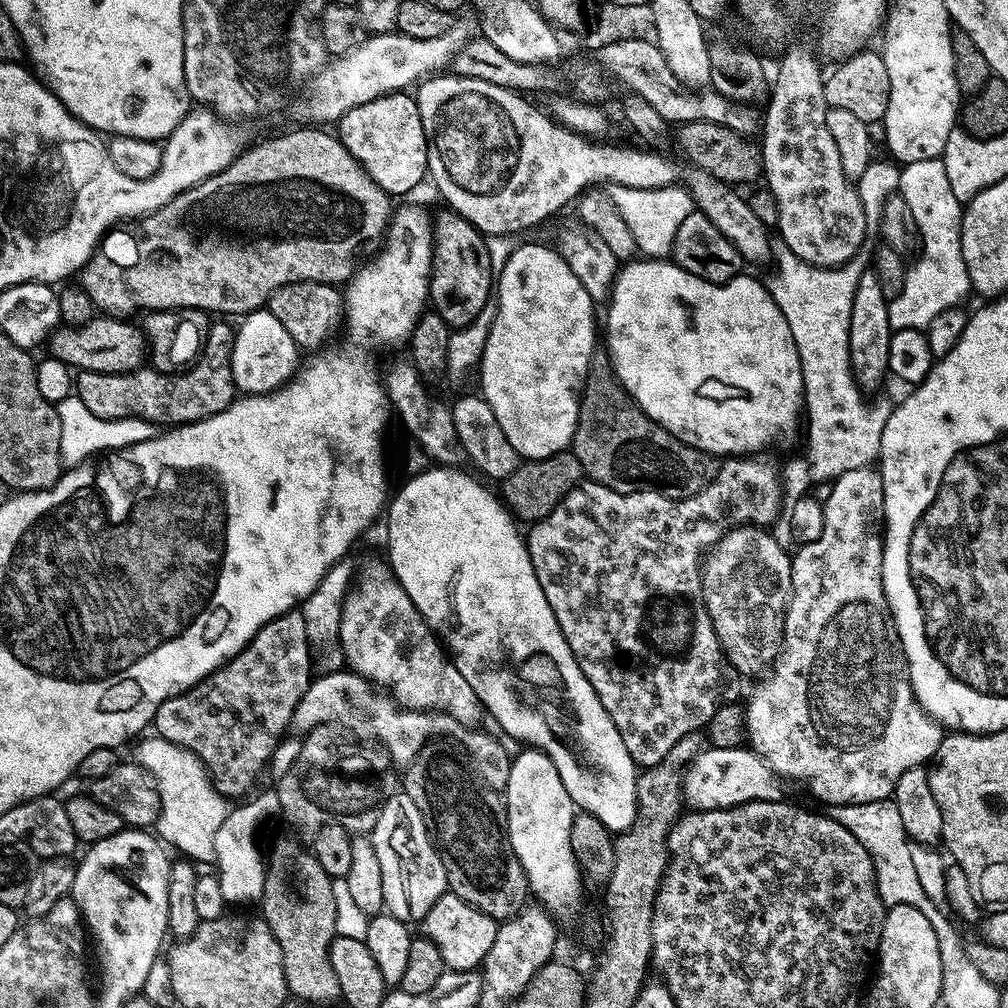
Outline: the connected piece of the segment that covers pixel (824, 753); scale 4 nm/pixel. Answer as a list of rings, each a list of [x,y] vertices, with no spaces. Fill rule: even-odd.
[[[869,466],[858,470],[846,470],[827,489],[828,497],[823,497],[824,525],[822,534],[809,544],[801,544],[795,550],[792,559],[792,596],[789,598],[787,612],[784,613],[783,643],[779,655],[771,665],[772,677],[764,680],[752,692],[746,703],[744,722],[746,740],[752,751],[757,752],[776,773],[777,777],[788,780],[801,780],[822,803],[827,806],[837,804],[861,804],[887,800],[898,786],[898,778],[906,770],[927,765],[935,757],[938,746],[943,742],[945,733],[916,700],[912,692],[912,683],[908,677],[908,659],[904,656],[904,647],[898,638],[896,623],[892,611],[888,609],[888,599],[884,593],[882,562],[884,561],[884,483],[879,471]]]

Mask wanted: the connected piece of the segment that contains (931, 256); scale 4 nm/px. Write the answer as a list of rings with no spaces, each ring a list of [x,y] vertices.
[[[943,159],[905,164],[900,168],[899,196],[906,198],[910,214],[914,214],[916,229],[920,232],[920,261],[904,273],[902,294],[888,301],[888,317],[894,330],[927,329],[947,308],[963,302],[970,296],[972,283],[962,258],[960,218],[962,205],[950,190]]]

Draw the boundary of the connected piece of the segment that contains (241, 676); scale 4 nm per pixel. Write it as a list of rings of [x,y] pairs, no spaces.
[[[293,610],[274,618],[270,625],[271,632],[272,636],[261,634],[253,638],[237,656],[214,669],[205,680],[199,680],[190,690],[162,702],[162,706],[158,706],[156,711],[154,732],[157,737],[191,750],[217,748],[220,751],[201,751],[198,757],[208,769],[219,791],[227,798],[250,791],[256,775],[263,770],[264,763],[268,760],[264,752],[232,752],[236,744],[240,748],[248,748],[255,740],[270,735],[272,731],[280,732],[284,727],[287,729],[291,725],[294,710],[310,683],[308,672],[312,668],[312,658],[308,651],[306,622],[300,611]]]

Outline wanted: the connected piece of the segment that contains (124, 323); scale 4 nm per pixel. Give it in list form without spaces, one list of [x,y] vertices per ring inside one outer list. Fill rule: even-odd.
[[[100,314],[90,322],[76,326],[60,326],[52,333],[51,355],[80,372],[118,374],[135,372],[146,360],[146,337],[143,327],[136,328],[124,318]]]

